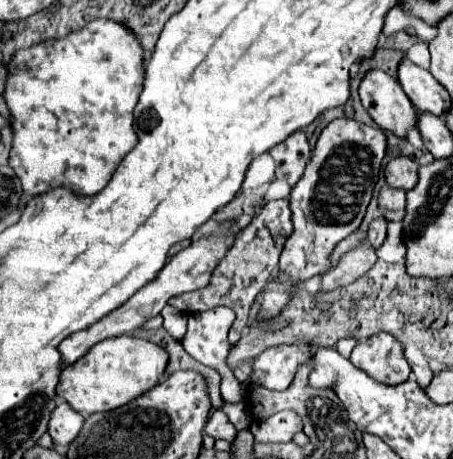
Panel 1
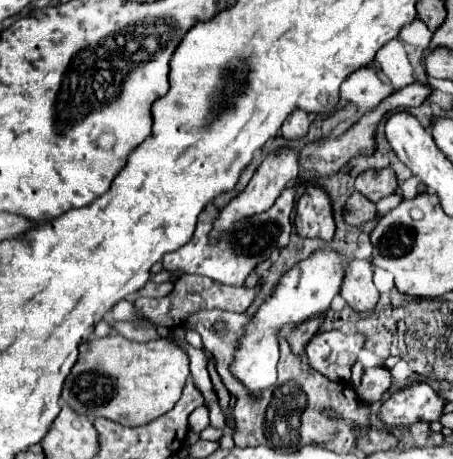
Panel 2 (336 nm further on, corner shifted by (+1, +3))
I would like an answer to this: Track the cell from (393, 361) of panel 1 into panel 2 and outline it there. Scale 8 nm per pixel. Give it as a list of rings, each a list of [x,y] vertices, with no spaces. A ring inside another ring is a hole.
[[[382,364],[374,366],[374,368],[366,368],[364,370],[364,376],[362,376],[362,382],[358,386],[358,394],[364,402],[372,404],[372,402],[378,402],[382,400],[382,396],[386,394],[386,390],[390,388],[392,384],[392,376],[390,376],[390,370],[384,368]]]

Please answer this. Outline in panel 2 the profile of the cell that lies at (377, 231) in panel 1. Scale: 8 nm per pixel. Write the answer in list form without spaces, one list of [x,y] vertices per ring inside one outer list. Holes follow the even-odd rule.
[[[352,260],[344,272],[340,294],[346,304],[358,312],[368,312],[378,302],[378,290],[372,282],[372,260]]]

